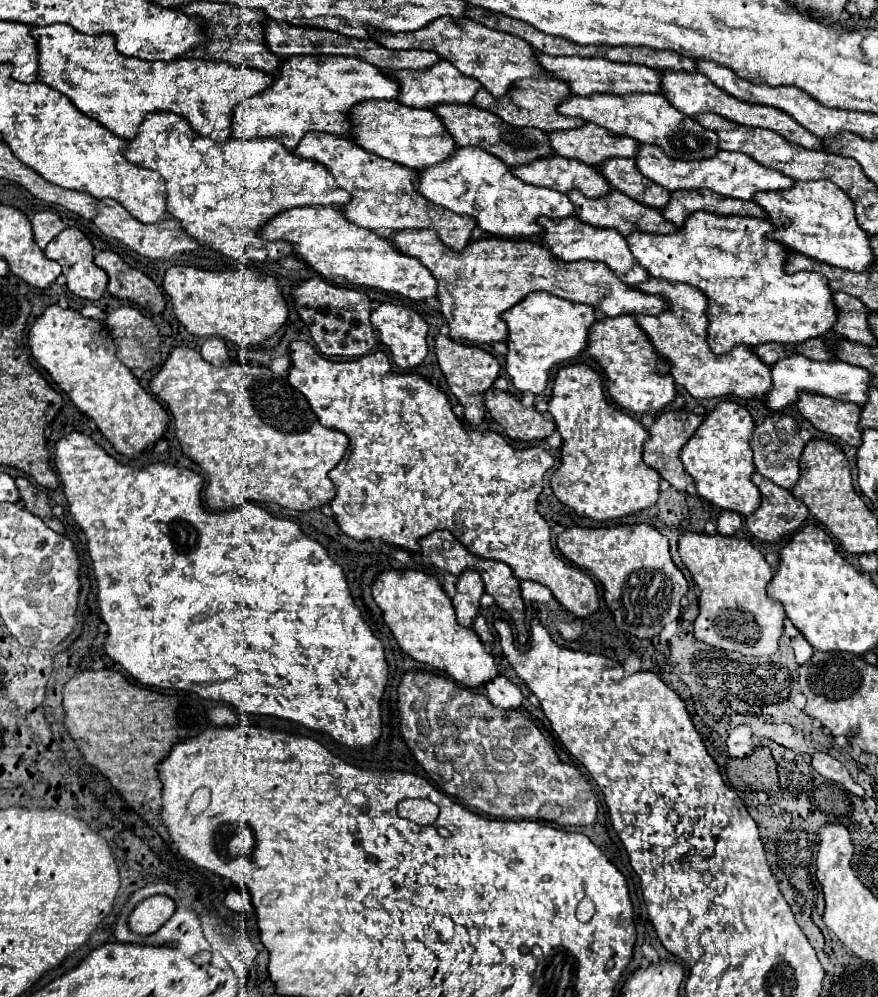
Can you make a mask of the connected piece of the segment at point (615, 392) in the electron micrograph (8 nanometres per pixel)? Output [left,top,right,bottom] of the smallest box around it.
[586,316,676,414]

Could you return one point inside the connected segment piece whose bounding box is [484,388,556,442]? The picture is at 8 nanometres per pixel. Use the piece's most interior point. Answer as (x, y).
(520, 423)

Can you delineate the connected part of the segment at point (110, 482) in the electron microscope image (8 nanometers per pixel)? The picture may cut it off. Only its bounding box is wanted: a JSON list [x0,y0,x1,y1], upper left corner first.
[56,432,388,750]

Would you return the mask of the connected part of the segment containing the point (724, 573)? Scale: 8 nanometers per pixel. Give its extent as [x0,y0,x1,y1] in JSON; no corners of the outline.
[678,532,786,656]

